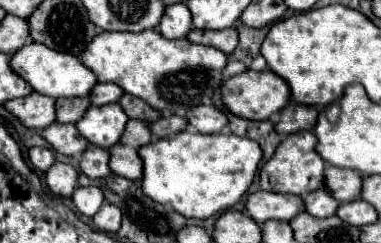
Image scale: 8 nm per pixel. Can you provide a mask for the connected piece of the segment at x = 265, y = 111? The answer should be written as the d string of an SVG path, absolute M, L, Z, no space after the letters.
M246 70L222 82L222 102L238 118L270 120L270 116L274 116L290 102L290 90L288 90L288 84L280 76L272 74L270 70L264 70L264 72Z

